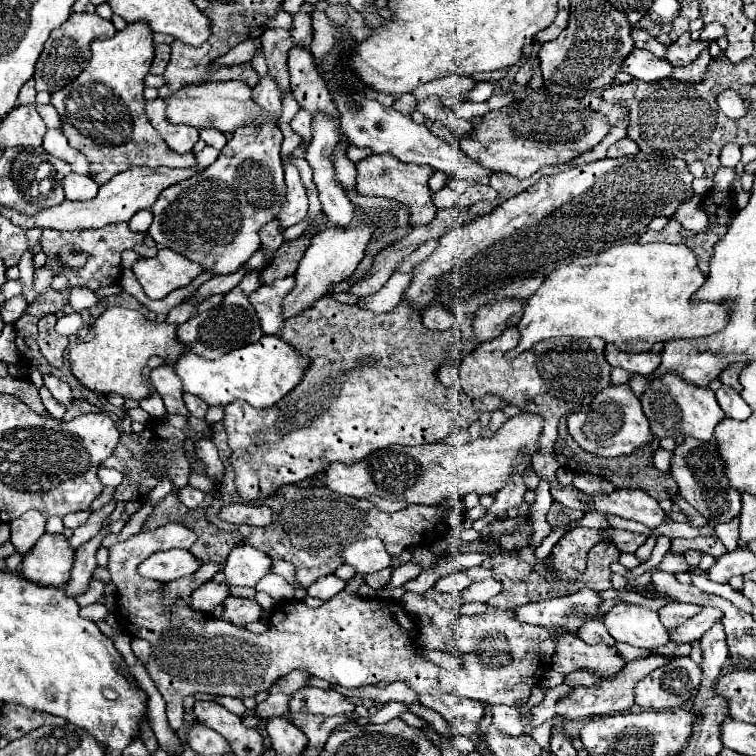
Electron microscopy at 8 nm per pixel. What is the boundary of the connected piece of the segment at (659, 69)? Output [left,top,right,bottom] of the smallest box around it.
[622,49,674,83]

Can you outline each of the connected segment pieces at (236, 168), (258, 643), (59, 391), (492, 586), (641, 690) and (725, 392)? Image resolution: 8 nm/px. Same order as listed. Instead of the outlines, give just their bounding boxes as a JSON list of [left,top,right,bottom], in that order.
[[147,121,286,275],[108,525,452,731],[44,375,74,409],[464,577,502,601],[634,657,702,711],[716,385,750,421]]

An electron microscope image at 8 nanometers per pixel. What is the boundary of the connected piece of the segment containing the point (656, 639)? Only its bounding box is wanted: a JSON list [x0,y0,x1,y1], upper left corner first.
[604,603,670,651]

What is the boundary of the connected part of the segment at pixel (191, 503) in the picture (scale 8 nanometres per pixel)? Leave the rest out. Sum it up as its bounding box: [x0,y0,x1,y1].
[178,486,205,509]

